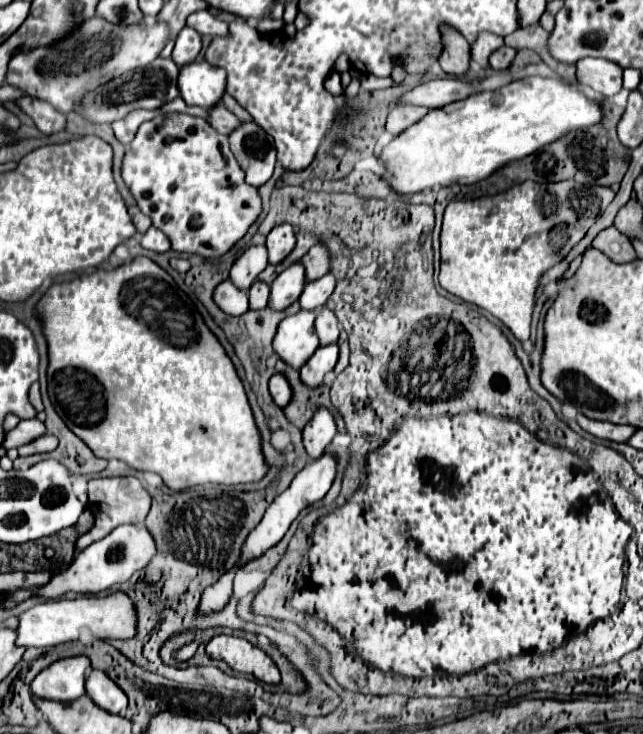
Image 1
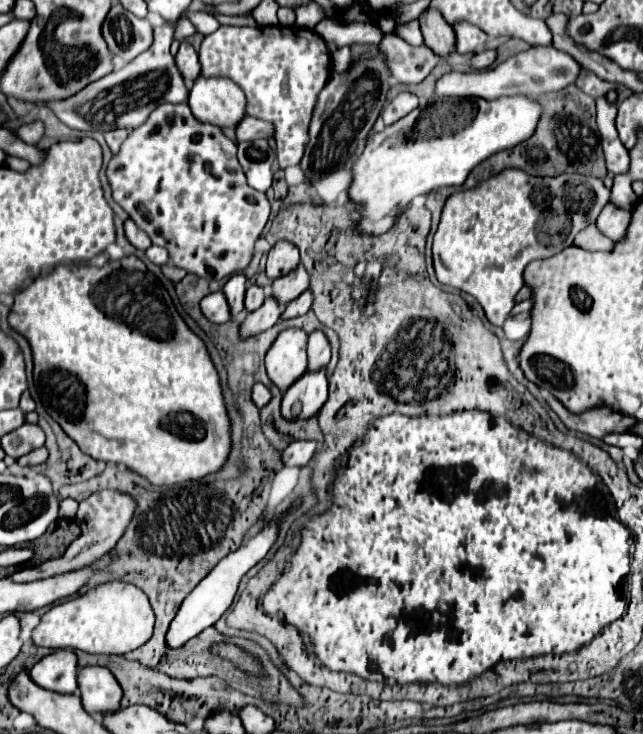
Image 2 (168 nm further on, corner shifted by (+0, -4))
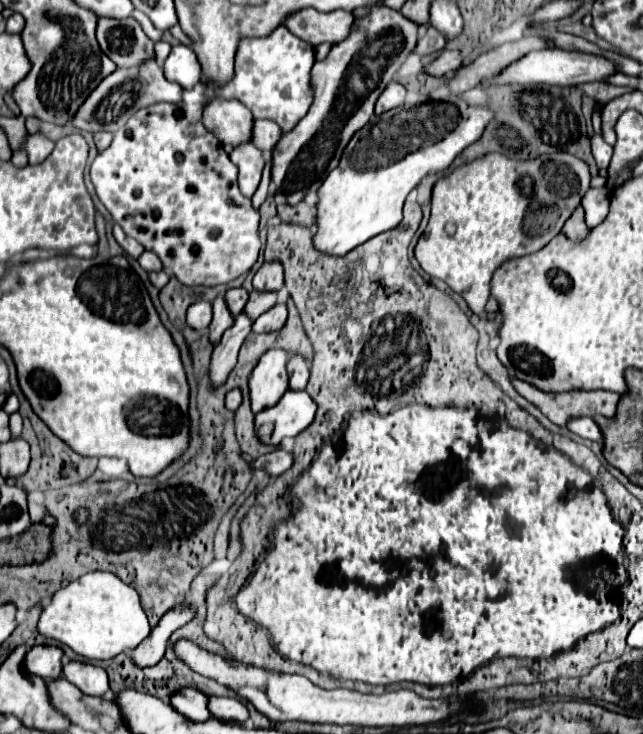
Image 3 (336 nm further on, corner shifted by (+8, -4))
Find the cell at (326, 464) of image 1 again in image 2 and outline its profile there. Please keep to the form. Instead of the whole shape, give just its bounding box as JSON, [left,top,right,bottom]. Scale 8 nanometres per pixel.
[166,500,302,648]

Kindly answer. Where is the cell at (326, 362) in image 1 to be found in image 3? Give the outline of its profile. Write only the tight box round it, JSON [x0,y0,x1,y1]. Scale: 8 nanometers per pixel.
[254,390,316,446]

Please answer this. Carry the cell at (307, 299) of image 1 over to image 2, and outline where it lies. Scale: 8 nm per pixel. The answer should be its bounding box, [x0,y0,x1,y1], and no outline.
[282,290,312,318]

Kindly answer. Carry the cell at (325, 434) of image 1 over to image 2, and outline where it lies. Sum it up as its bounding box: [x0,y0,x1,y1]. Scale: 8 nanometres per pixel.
[282,440,318,466]

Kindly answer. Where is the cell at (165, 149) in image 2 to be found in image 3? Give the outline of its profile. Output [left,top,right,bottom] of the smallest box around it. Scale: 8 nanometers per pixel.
[90,82,260,286]

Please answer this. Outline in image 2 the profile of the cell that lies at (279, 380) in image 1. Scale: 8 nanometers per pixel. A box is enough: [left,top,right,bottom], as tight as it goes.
[252,384,272,408]

